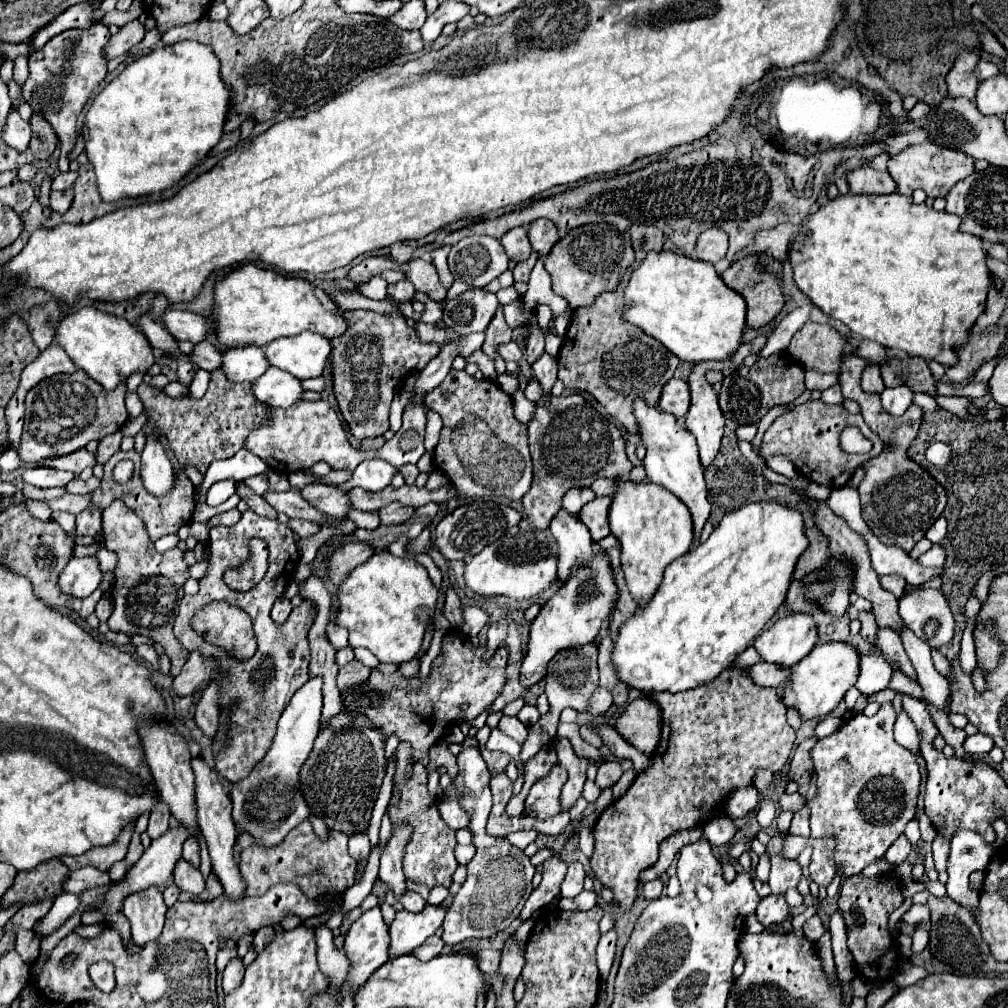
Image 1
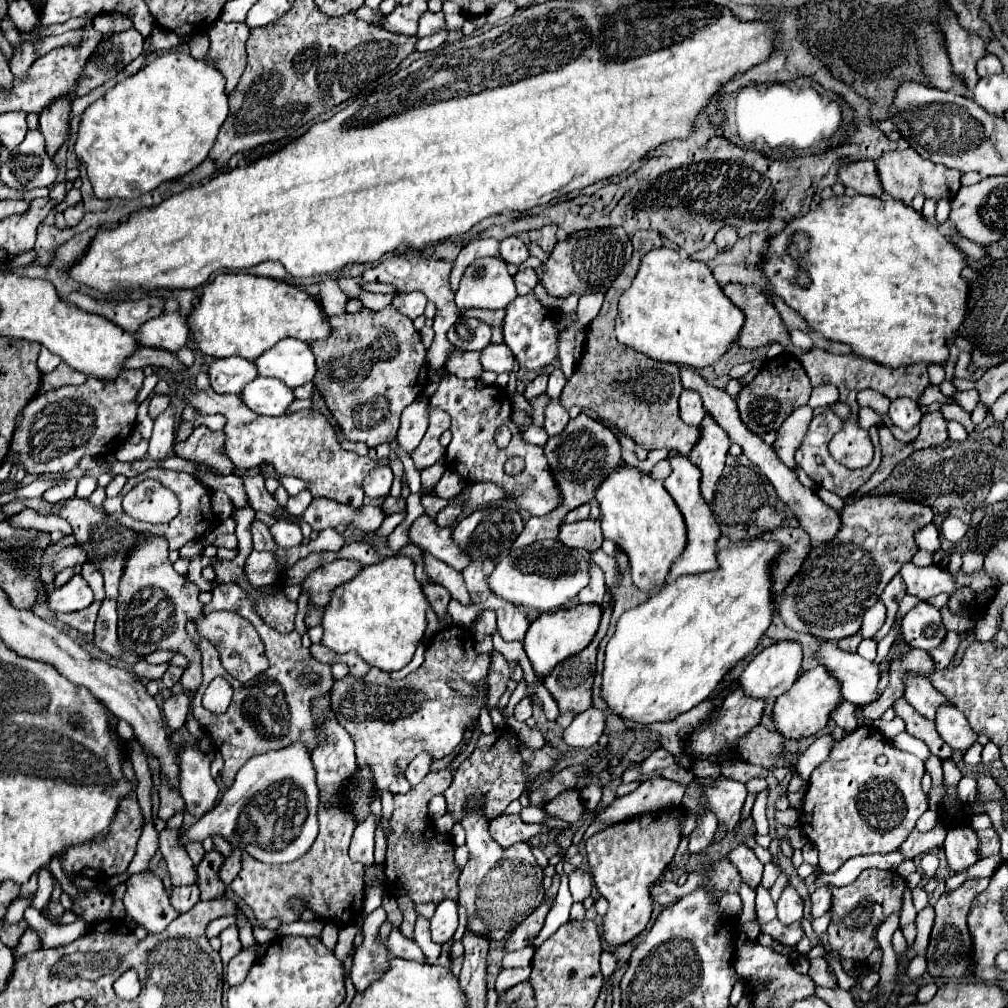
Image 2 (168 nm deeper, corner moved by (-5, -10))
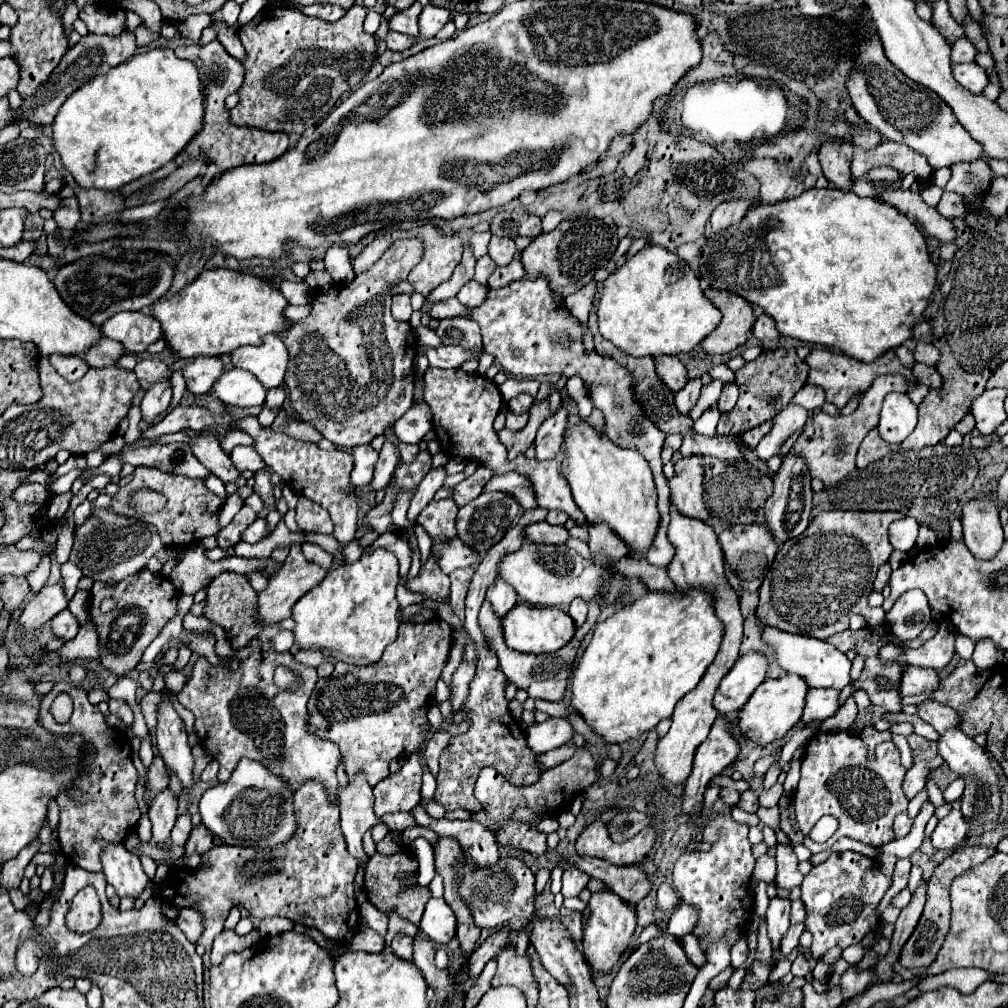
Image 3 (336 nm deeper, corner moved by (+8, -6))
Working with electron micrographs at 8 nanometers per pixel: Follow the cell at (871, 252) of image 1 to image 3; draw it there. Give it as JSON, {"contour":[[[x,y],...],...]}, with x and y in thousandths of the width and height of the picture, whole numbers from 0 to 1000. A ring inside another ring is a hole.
{"contour":[[[806,187],[806,188],[800,188],[792,196],[786,196],[782,200],[746,204],[732,224],[724,224],[718,232],[708,234],[708,242],[706,242],[706,238],[700,240],[700,244],[696,246],[694,268],[696,268],[696,276],[700,280],[704,280],[706,286],[714,286],[714,288],[718,288],[718,284],[744,284],[744,276],[750,276],[750,286],[730,288],[730,292],[740,296],[746,302],[756,304],[758,310],[770,317],[770,325],[776,333],[786,333],[786,335],[792,335],[792,337],[804,339],[804,341],[812,339],[821,345],[833,347],[843,355],[851,355],[855,359],[867,359],[873,351],[887,347],[905,335],[907,323],[917,319],[917,308],[923,304],[923,294],[929,284],[929,262],[923,258],[919,238],[917,238],[915,230],[909,226],[909,222],[901,214],[897,214],[893,208],[889,208],[887,204],[883,204],[875,198],[867,198],[863,194],[853,196],[847,190],[839,190],[833,187],[819,187],[819,188]],[[772,248],[782,250],[780,260],[772,260]]]}

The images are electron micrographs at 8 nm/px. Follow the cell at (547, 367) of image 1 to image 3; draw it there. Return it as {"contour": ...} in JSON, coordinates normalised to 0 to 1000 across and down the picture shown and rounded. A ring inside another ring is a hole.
{"contour":[[[554,407],[550,413],[546,413],[544,417],[538,419],[538,423],[534,425],[532,431],[532,454],[534,456],[544,456],[544,454],[552,454],[556,448],[556,440],[560,437],[560,429],[562,429],[562,407]]]}

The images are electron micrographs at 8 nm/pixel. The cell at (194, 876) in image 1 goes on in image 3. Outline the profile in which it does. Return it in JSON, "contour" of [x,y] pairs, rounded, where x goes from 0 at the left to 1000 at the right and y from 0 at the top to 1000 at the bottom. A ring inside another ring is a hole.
{"contour":[[[163,784],[163,788],[159,788],[159,792],[151,796],[147,804],[147,812],[151,815],[151,835],[155,835],[157,839],[169,835],[169,825],[177,812],[175,792],[169,784]]]}

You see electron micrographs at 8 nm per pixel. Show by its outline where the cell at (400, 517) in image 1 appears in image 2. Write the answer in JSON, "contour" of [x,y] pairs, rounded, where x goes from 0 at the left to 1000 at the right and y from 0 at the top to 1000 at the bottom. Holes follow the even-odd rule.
{"contour":[[[424,510],[416,512],[410,518],[406,526],[406,534],[412,542],[426,546],[438,558],[449,562],[449,565],[457,567],[467,558],[465,552],[453,542],[453,538],[449,538],[449,526],[436,524]]]}

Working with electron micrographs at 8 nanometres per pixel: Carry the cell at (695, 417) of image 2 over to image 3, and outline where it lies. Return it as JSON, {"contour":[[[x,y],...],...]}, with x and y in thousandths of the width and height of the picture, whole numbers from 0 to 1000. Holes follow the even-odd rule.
{"contour":[[[694,375],[690,377],[685,377],[677,387],[673,387],[669,391],[669,401],[673,405],[673,409],[677,413],[683,413],[683,409],[688,405],[688,401],[692,399],[692,393],[694,393],[694,385],[696,385],[696,379]]]}

